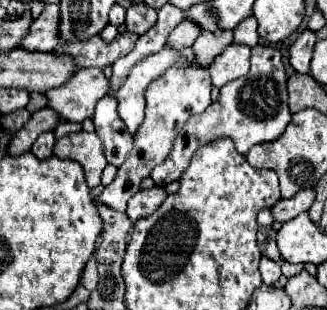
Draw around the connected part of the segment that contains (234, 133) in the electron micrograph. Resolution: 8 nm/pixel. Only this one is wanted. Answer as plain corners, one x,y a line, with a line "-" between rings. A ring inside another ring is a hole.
255,46
251,50
251,72
225,84
219,92
219,100
213,102
203,114
191,116
183,130
177,134
173,142
173,150
169,158
159,164
153,170
153,180
157,186
167,186
175,180
179,180
181,170
189,164
189,158
193,156
193,150
201,144
207,142
209,138
217,136
227,136
233,140
235,148
241,154
247,154
251,146
277,140
287,124
291,122
291,110
287,104
287,74
283,66
283,56
277,48
271,46

